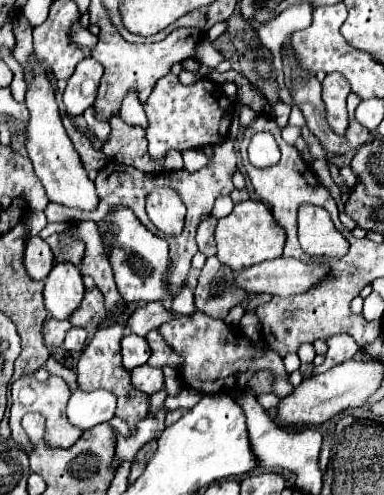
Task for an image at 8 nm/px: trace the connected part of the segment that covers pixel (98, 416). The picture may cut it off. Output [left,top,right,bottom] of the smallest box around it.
[67,388,117,430]

